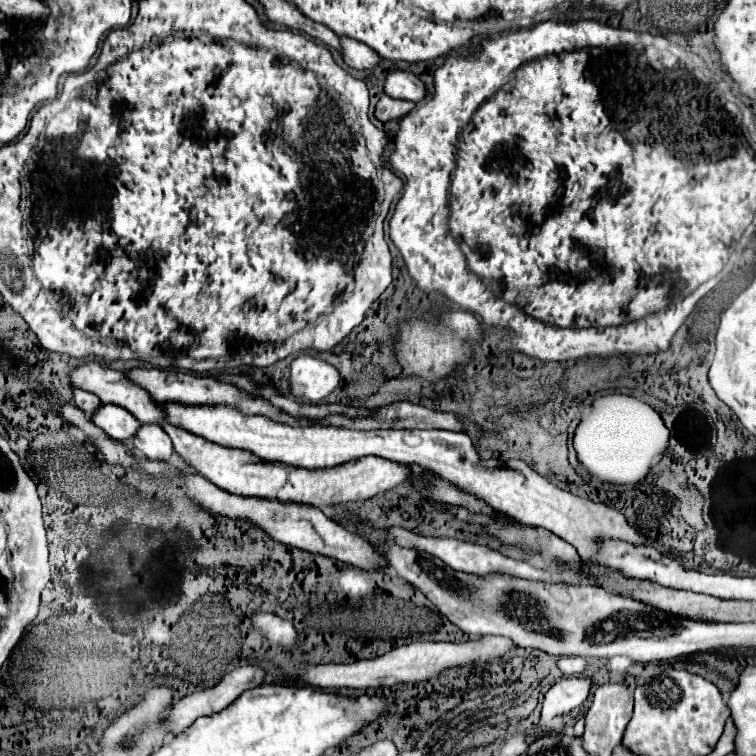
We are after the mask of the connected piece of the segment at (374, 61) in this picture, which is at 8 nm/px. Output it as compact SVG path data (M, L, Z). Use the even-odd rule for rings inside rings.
M342 36L340 42L342 42L344 62L356 70L370 70L382 62L382 58L372 48L368 48L366 44L360 44L360 42L350 40L346 36Z

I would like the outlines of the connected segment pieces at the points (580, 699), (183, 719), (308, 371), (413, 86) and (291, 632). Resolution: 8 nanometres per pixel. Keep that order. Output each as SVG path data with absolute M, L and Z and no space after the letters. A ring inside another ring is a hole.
M560 678L546 694L542 702L542 720L552 720L558 714L568 714L574 708L580 708L588 698L592 680L584 678Z
M240 666L226 674L216 686L194 692L180 702L168 714L168 728L176 734L184 732L200 716L212 716L224 710L232 700L236 700L244 690L254 688L264 682L266 672L260 666Z
M300 354L290 368L290 394L306 402L318 404L340 384L338 370L314 356Z
M394 70L388 74L386 84L384 84L384 92L392 98L400 98L400 100L412 100L412 102L420 102L426 96L426 86L412 74L412 72L402 72L402 70Z
M258 612L256 616L252 616L252 624L256 630L264 632L266 638L272 642L278 642L284 646L292 646L296 642L296 628L288 620L282 620L274 614Z

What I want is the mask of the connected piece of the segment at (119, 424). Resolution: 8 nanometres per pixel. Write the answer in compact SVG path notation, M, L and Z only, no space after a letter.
M116 404L100 406L98 412L94 412L92 420L112 440L122 440L122 442L130 440L134 436L134 432L138 432L138 428L142 426L142 422L138 418L134 418L128 410L116 406Z

